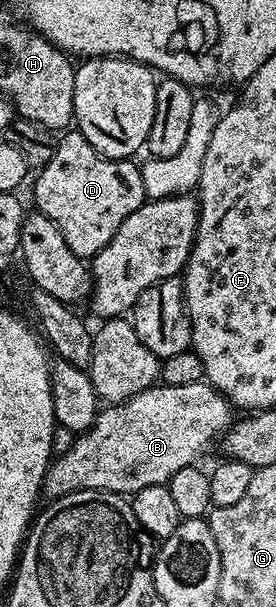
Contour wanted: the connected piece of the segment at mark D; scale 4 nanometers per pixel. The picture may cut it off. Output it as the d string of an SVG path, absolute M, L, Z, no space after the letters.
M66 132L57 139L52 160L48 160L48 164L37 171L38 179L34 182L37 213L48 216L48 220L52 220L56 228L60 228L60 236L68 240L68 248L72 248L78 258L93 259L94 255L114 239L120 224L124 224L124 220L128 220L128 216L132 216L132 212L136 212L136 208L147 201L141 169L137 165L133 166L134 164L130 160L105 158L103 154L96 152L96 148L92 148L92 144L88 144L88 140L84 140L82 134Z

